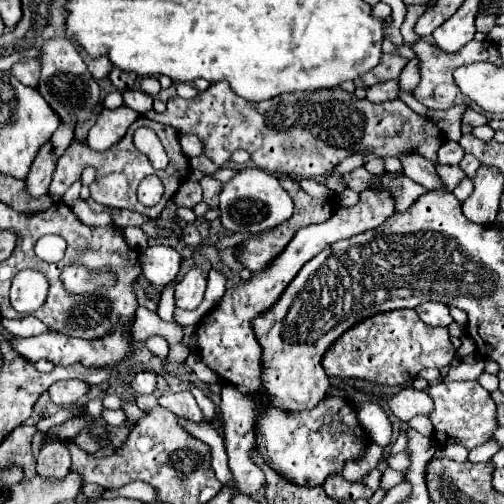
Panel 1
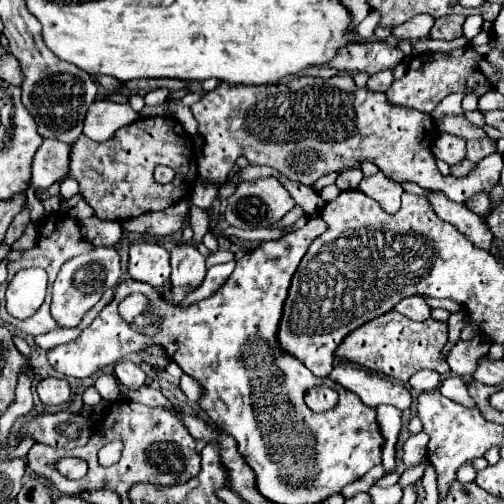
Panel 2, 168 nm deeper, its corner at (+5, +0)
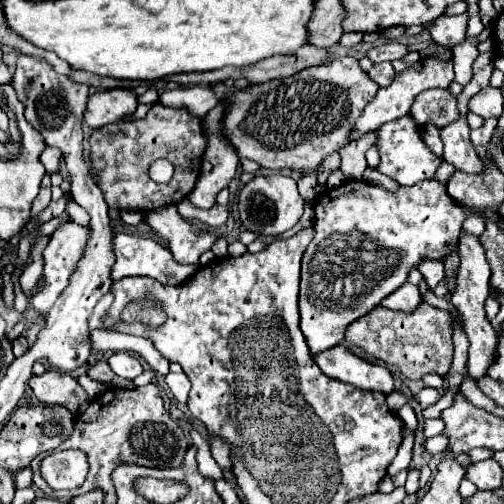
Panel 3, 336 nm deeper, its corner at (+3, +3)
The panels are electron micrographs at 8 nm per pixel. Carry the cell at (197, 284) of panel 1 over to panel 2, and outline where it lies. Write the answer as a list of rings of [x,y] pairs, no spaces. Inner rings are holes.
[[[177,244],[171,250],[171,284],[197,288],[203,284],[207,268],[205,256],[193,244]]]

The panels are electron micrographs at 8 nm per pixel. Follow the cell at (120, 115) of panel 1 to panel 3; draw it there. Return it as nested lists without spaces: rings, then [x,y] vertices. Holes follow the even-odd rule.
[[[133,89],[95,91],[87,103],[85,123],[93,129],[99,129],[107,123],[121,121],[123,115],[129,115],[135,109],[137,109],[137,95]]]

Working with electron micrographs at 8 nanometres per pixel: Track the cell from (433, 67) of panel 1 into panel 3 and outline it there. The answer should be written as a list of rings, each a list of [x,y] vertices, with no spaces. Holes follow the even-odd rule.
[[[425,57],[417,63],[413,63],[409,69],[405,69],[403,73],[397,73],[393,83],[389,87],[383,87],[377,91],[377,95],[373,97],[373,101],[369,101],[367,109],[361,113],[361,117],[355,121],[353,125],[353,133],[349,135],[349,139],[357,139],[361,137],[363,133],[367,131],[373,131],[377,127],[381,127],[383,123],[389,123],[393,119],[399,119],[403,115],[409,113],[415,97],[425,91],[425,89],[431,89],[431,87],[449,87],[449,83],[453,81],[453,63],[451,61],[437,61],[437,59],[431,59],[431,57]]]

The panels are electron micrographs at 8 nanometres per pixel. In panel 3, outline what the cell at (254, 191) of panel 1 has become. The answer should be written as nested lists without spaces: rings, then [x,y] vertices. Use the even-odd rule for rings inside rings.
[[[271,173],[271,175],[259,175],[253,181],[249,181],[241,195],[239,195],[239,217],[247,229],[251,229],[257,235],[281,235],[287,229],[291,229],[299,217],[303,215],[303,199],[297,191],[297,183],[291,175],[283,173]]]

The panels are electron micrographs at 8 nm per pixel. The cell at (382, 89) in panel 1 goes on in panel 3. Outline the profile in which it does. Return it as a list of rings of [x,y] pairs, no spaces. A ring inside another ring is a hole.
[[[377,63],[377,65],[371,67],[369,77],[371,77],[379,87],[387,87],[387,85],[393,81],[393,77],[395,77],[395,69],[393,69],[391,63]]]

